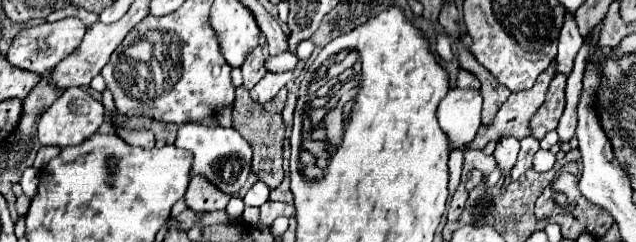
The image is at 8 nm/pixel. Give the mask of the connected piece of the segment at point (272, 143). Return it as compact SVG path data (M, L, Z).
M244 87L236 89L232 127L238 129L238 133L252 145L252 151L254 151L252 171L258 173L260 181L264 181L270 189L278 187L282 183L282 177L284 177L284 173L282 173L282 141L284 141L282 107L284 107L284 101L286 101L286 89L280 89L278 99L272 99L266 105L252 101Z

